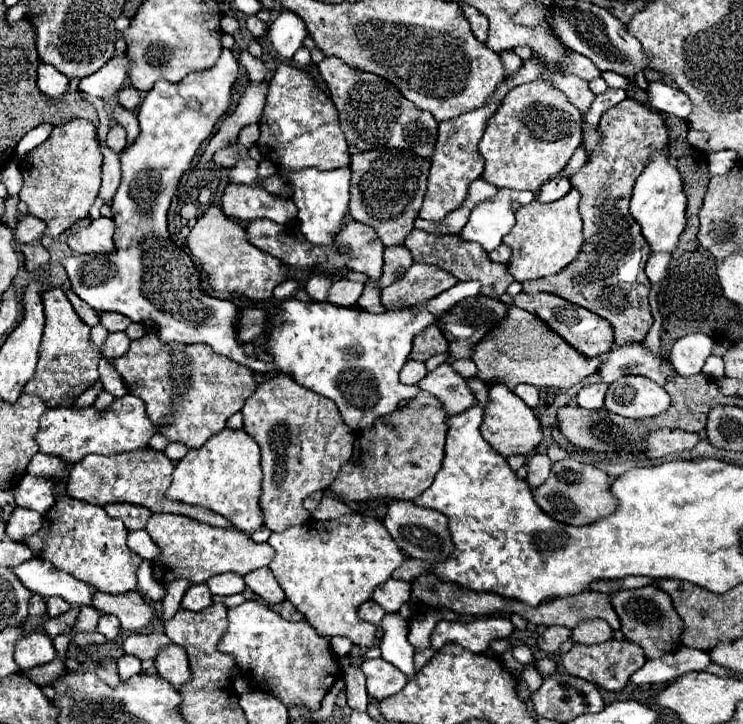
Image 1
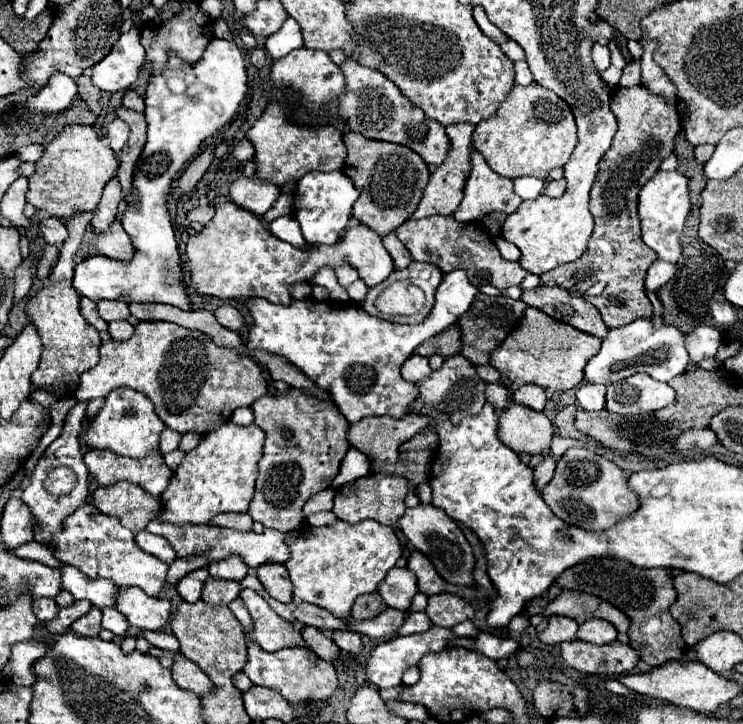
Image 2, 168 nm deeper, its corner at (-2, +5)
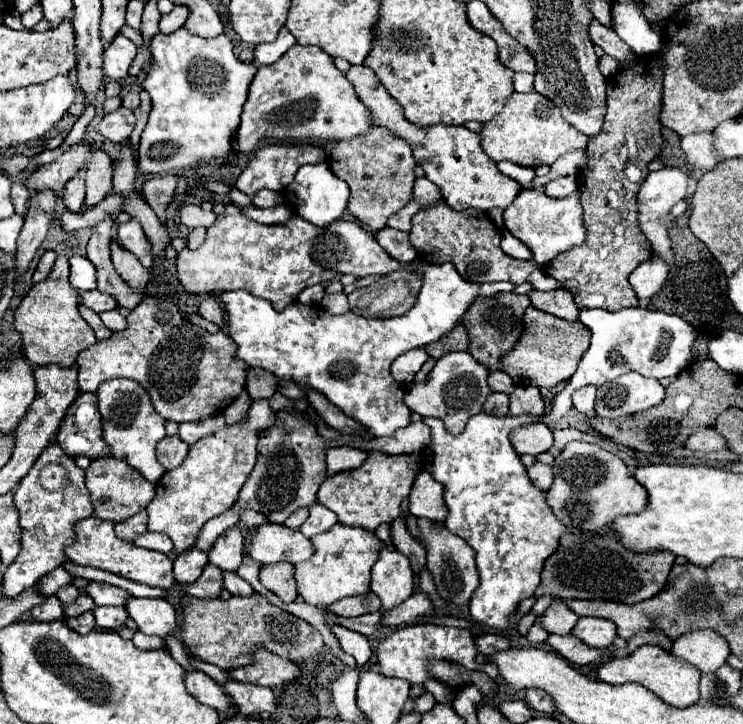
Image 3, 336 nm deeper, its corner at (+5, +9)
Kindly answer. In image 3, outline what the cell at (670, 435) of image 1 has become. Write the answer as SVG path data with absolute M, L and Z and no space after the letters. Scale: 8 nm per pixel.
M706 428L692 434L686 442L686 448L698 450L698 452L716 452L716 450L726 448L726 438L722 438L714 428Z

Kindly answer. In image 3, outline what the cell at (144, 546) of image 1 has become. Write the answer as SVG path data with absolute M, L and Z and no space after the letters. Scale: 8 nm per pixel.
M144 532L134 540L136 546L148 548L148 550L158 550L158 552L172 552L172 540L166 534L156 534L156 532Z

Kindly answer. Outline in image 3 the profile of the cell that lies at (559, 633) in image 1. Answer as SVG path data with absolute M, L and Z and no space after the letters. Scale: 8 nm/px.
M556 598L548 610L542 616L542 626L550 632L550 634L560 634L566 636L572 632L574 624L576 624L578 616L568 608L568 604L560 598Z

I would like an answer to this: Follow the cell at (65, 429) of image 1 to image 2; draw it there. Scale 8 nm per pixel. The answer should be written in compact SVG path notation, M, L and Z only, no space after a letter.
M117 388L105 398L105 406L91 420L91 424L83 428L79 440L87 448L103 448L121 456L143 458L151 450L157 450L159 432L163 428L165 424L159 420L159 416L153 410L153 402L145 394L133 388Z

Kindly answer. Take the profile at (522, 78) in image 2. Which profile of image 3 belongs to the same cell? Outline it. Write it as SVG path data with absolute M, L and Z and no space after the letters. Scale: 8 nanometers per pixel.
M516 72L514 74L514 88L516 92L532 92L532 82L534 82L534 76L532 74L524 74L524 72Z

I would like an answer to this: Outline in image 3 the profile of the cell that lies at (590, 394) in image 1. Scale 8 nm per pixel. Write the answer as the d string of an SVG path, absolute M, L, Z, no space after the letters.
M584 386L572 394L574 408L586 416L594 416L594 396L596 396L596 386Z

